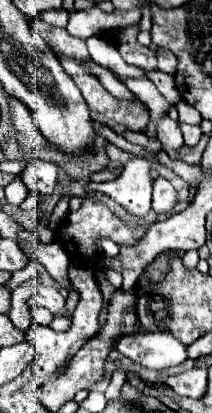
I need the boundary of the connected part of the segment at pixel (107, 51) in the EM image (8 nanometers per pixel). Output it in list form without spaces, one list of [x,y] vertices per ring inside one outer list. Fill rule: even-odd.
[[[106,34],[100,36],[90,36],[86,40],[88,52],[92,56],[92,60],[104,68],[108,68],[112,74],[116,76],[130,76],[130,78],[146,78],[148,72],[138,68],[138,66],[130,66],[122,60],[122,56],[118,54],[116,46],[112,44],[112,38]]]

